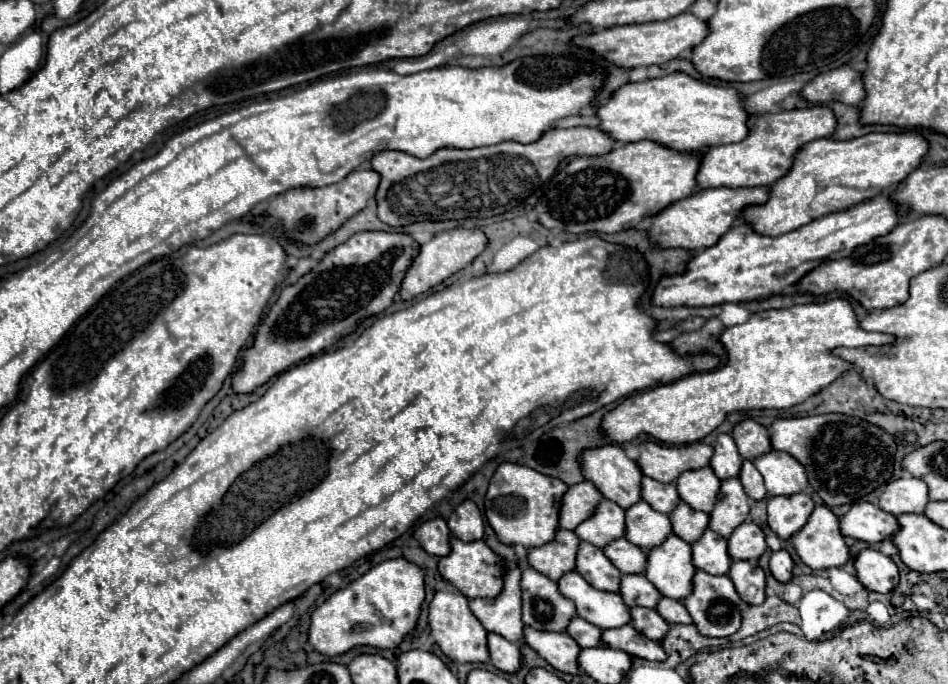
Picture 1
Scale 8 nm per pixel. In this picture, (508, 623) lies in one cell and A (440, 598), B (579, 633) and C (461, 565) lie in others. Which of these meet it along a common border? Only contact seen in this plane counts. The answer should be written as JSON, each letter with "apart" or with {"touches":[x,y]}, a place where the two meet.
{"A":{"touches":[477,617]},"B":"apart","C":{"touches":[499,594]}}

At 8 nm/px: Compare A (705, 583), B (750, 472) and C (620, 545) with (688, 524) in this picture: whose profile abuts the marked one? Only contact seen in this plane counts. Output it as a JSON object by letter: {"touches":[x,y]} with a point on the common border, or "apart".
{"A":"apart","B":"apart","C":"apart"}

